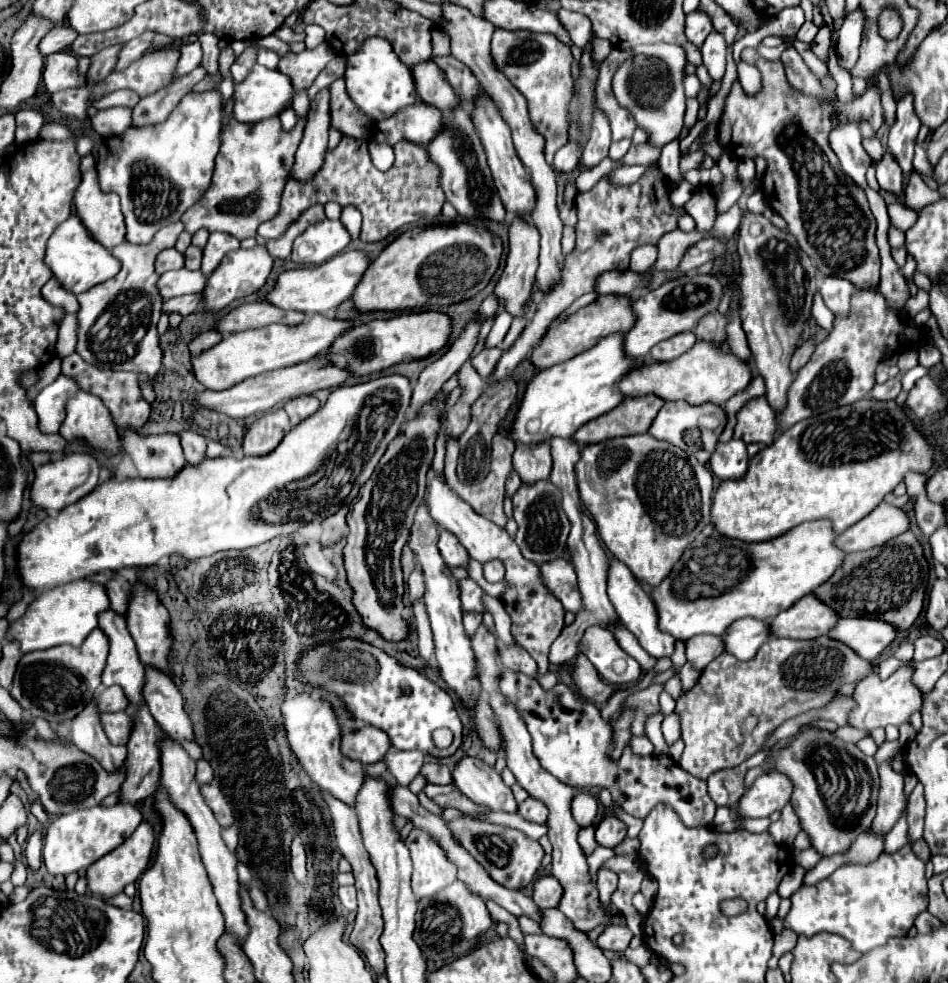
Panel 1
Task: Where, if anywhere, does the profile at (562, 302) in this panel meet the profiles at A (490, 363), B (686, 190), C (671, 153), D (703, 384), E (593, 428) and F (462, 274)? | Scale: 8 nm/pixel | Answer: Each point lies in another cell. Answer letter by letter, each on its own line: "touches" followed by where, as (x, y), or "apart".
A: touches (496, 365)
B: touches (673, 204)
C: touches (662, 172)
D: apart
E: apart
F: apart

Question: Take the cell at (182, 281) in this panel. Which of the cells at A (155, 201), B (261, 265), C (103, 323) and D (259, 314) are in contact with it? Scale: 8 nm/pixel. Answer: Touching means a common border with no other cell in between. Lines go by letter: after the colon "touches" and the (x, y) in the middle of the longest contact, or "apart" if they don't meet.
A: apart
B: touches (204, 285)
C: touches (157, 290)
D: apart

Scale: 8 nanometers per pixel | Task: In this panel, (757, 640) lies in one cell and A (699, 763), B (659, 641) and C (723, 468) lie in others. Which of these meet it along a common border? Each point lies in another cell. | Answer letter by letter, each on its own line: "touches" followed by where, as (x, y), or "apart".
A: touches (753, 656)
B: apart
C: apart

